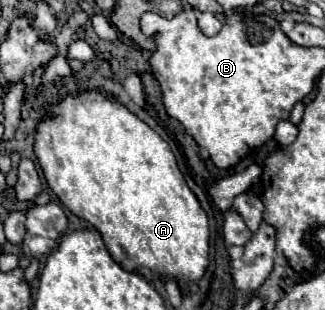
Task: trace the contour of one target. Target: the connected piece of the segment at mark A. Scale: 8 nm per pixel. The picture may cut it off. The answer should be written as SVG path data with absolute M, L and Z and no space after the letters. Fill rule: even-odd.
M99 89L65 95L57 105L41 109L33 149L51 191L73 215L97 227L111 257L123 269L137 271L139 265L163 277L173 275L189 283L201 279L209 253L207 215L187 187L169 145L123 103Z

